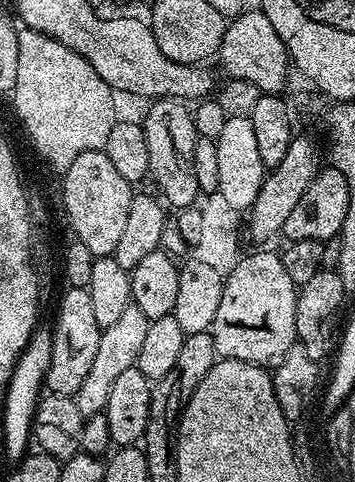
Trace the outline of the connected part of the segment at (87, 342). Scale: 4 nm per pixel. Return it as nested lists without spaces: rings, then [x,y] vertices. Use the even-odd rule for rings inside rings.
[[[70,287],[65,291],[67,293],[58,305],[58,318],[52,321],[52,363],[46,372],[45,388],[56,395],[73,397],[76,391],[80,391],[80,383],[84,383],[88,371],[92,371],[103,329],[96,323],[92,295],[88,295],[88,291],[84,287]]]

